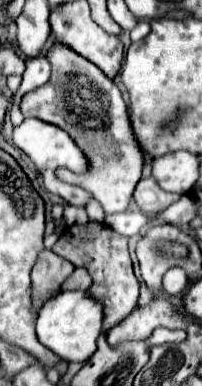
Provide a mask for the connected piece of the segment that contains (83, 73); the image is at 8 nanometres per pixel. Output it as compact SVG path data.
M50 46L46 60L52 66L50 80L22 96L22 114L26 118L40 118L44 122L60 126L88 158L88 170L84 174L60 168L56 176L68 184L76 184L88 190L104 206L106 214L124 212L132 200L132 192L142 176L144 154L130 130L130 116L122 92L112 78L106 78L98 66L90 60L74 54L68 46Z

